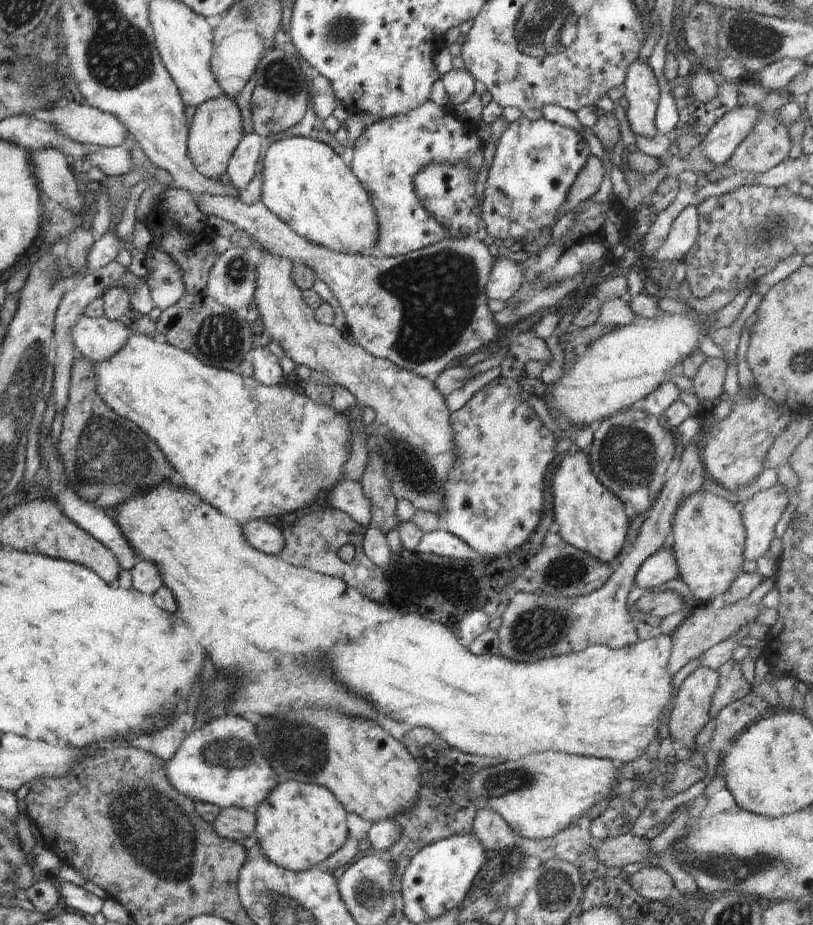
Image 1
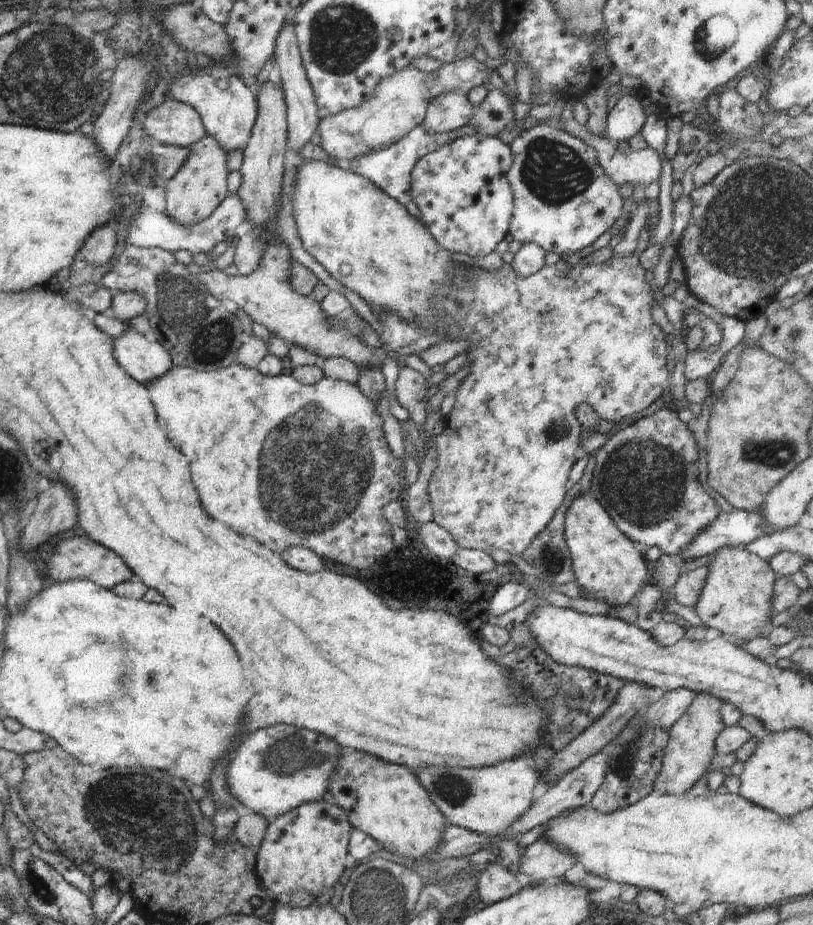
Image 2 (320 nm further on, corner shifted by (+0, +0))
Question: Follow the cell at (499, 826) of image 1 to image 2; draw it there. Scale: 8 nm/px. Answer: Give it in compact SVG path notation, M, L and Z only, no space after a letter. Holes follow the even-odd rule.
M488 863L477 876L478 896L486 906L510 898L523 888L516 875L499 864Z

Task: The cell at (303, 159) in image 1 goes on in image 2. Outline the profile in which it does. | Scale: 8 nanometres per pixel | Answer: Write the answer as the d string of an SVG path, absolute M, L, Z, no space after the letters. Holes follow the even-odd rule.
M304 159L303 164L296 167L296 180L294 180L294 192L292 192L292 218L304 250L332 278L352 292L356 292L368 304L374 316L378 316L378 312L384 308L386 312L394 312L400 320L410 322L423 331L429 332L435 329L440 335L443 334L443 339L437 342L438 345L459 338L468 340L465 350L468 355L465 365L467 363L470 365L468 376L462 380L459 389L455 390L456 402L445 418L444 431L433 437L432 442L435 444L439 458L427 486L433 520L444 527L463 549L480 549L488 554L493 549L500 549L508 552L509 556L520 555L530 546L532 539L548 526L567 495L566 482L580 456L582 427L575 416L579 405L588 404L601 420L619 422L622 418L630 418L632 414L638 414L651 406L662 396L664 390L671 386L672 374L666 369L666 334L652 318L651 306L655 302L652 297L652 288L644 277L646 270L634 253L619 258L612 256L602 264L591 261L590 264L578 263L575 267L570 267L566 261L560 259L555 264L545 264L536 271L536 274L527 277L517 275L508 263L504 263L499 270L492 272L480 267L459 264L452 259L452 253L449 250L434 240L420 220L411 216L405 206L396 202L394 198L390 198L384 190L380 190L376 184L349 171L343 165L334 166L321 160Z

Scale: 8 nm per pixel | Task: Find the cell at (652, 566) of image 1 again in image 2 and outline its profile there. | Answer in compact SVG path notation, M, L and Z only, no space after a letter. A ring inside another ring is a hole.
M736 509L732 513L722 511L722 514L720 514L711 525L708 525L707 528L704 529L690 545L688 545L688 548L683 554L677 556L676 560L679 559L680 562L682 562L686 559L714 554L724 547L740 547L747 545L748 543L763 537L765 534L768 534L770 531L771 530L760 511L743 511L740 509Z

